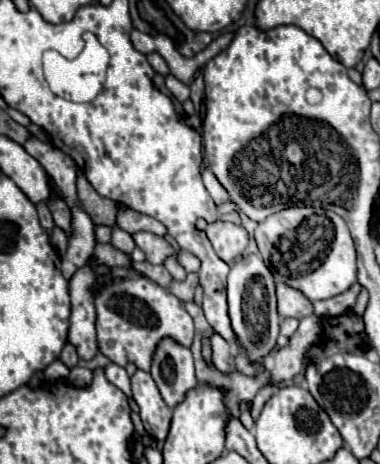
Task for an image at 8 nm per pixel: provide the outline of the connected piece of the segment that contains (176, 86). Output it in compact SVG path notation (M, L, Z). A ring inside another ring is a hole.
M167 74L165 76L165 86L169 88L169 92L179 100L179 102L185 102L189 98L189 86L183 84L181 80L177 80L173 74Z

